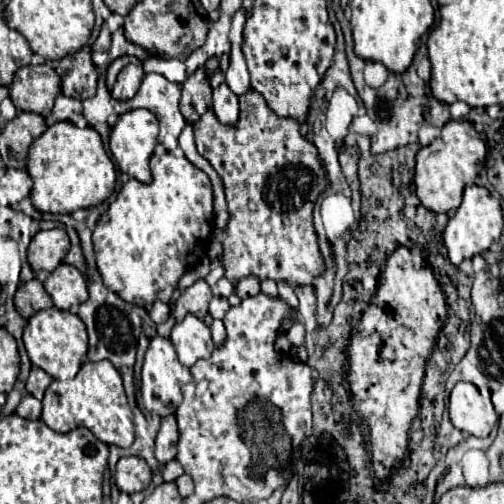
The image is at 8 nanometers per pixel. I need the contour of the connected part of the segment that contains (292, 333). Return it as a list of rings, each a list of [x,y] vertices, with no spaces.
[[[296,321],[296,323],[288,329],[286,337],[288,337],[288,341],[290,341],[294,347],[296,347],[296,345],[302,345],[302,343],[304,343],[304,323]]]

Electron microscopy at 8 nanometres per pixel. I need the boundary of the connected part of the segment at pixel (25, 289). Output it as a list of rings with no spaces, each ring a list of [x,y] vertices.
[[[32,279],[32,281],[22,283],[22,285],[18,287],[16,297],[14,297],[14,305],[16,305],[16,311],[18,311],[24,319],[30,319],[34,313],[52,307],[52,299],[50,299],[50,295],[46,293],[44,285],[42,285],[38,279]]]

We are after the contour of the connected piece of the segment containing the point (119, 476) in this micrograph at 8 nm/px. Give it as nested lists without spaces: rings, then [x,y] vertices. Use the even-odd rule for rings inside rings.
[[[120,457],[116,465],[116,487],[122,493],[136,493],[148,487],[148,479],[152,479],[152,473],[148,475],[148,463],[140,457]]]

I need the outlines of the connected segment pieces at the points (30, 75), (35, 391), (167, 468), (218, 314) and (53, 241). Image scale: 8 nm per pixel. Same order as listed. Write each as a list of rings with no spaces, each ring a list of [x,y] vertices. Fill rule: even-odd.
[[[28,65],[20,67],[10,85],[10,99],[18,111],[30,111],[46,117],[54,105],[54,97],[60,93],[60,77],[48,65]]]
[[[32,367],[30,377],[28,377],[28,383],[26,383],[26,391],[30,395],[34,395],[36,399],[42,399],[44,397],[44,391],[46,391],[46,387],[50,383],[52,383],[52,377],[48,373],[44,373],[40,367]]]
[[[172,459],[170,463],[166,463],[164,467],[162,467],[162,477],[164,477],[164,481],[174,481],[176,477],[180,477],[184,473],[184,469],[182,469],[182,465],[176,461],[176,459]]]
[[[212,297],[212,301],[210,301],[210,315],[214,319],[224,319],[228,309],[230,309],[230,303],[228,303],[226,297]]]
[[[64,229],[40,231],[28,247],[28,263],[36,275],[54,271],[70,251],[70,239]]]

